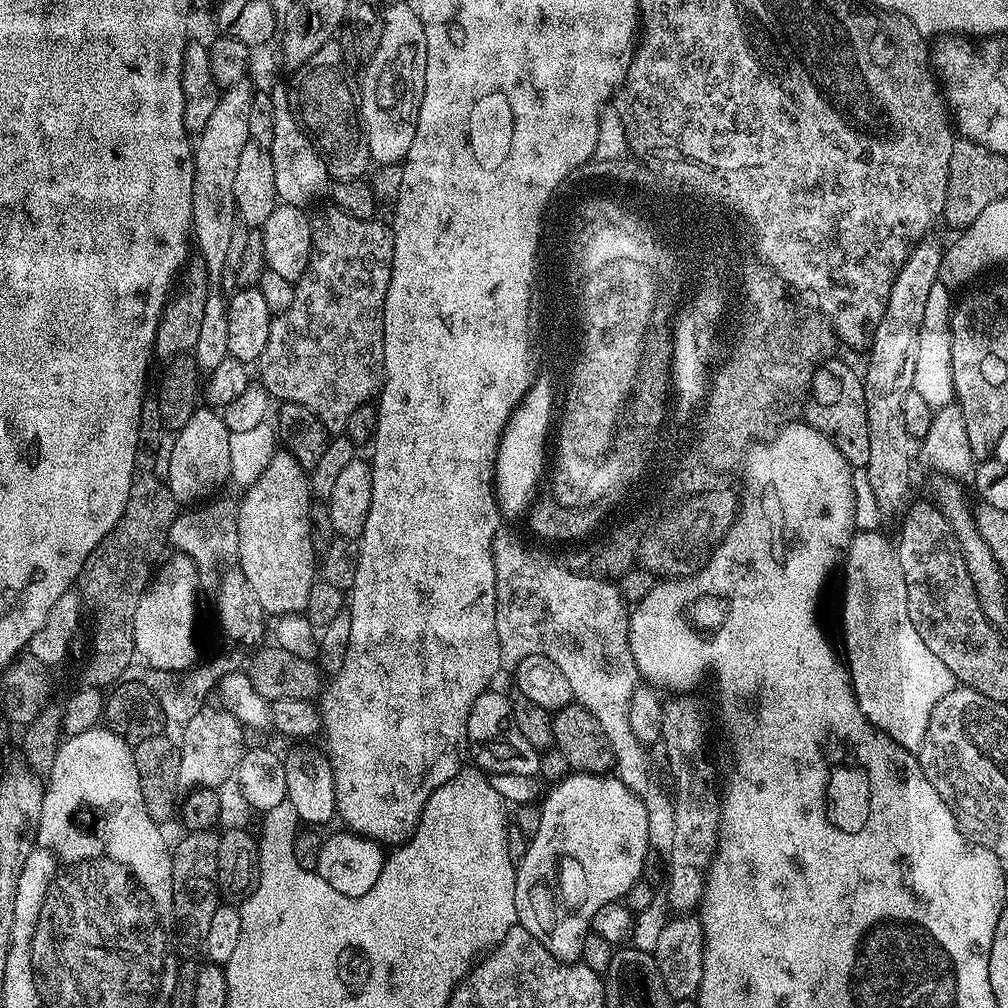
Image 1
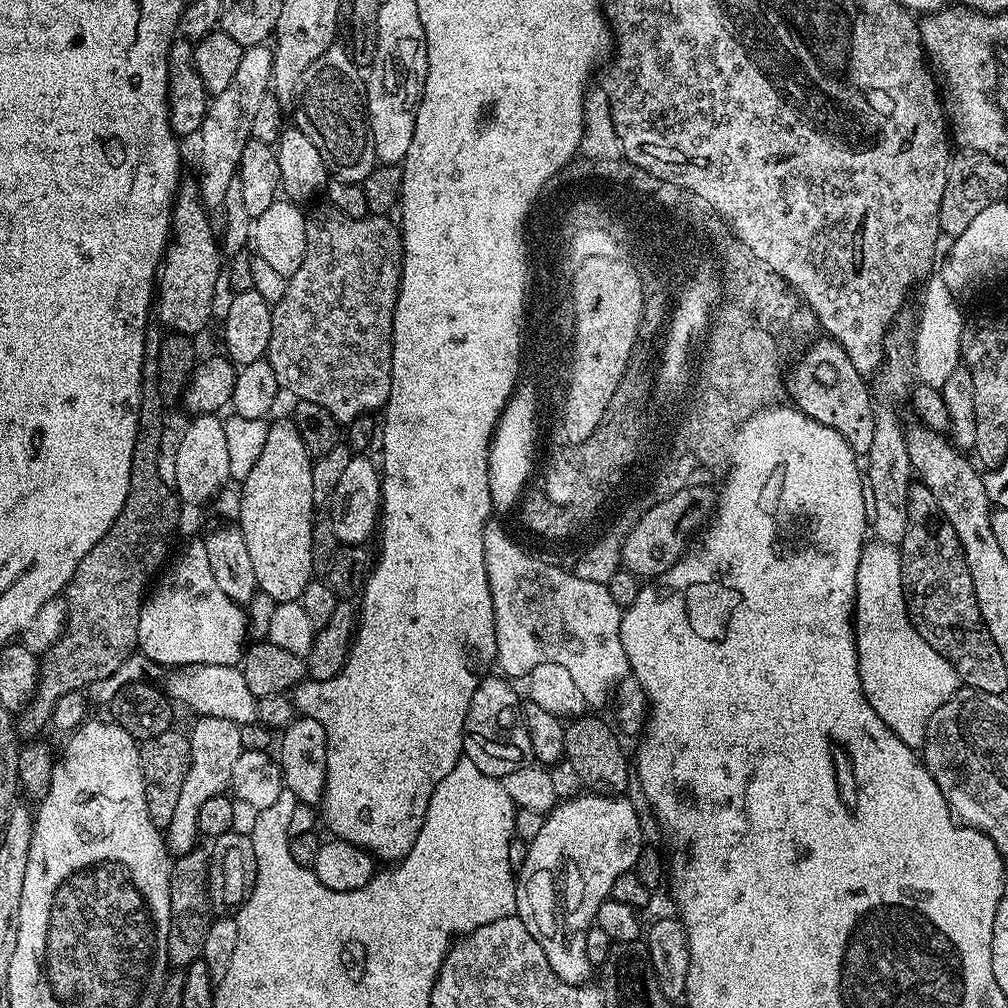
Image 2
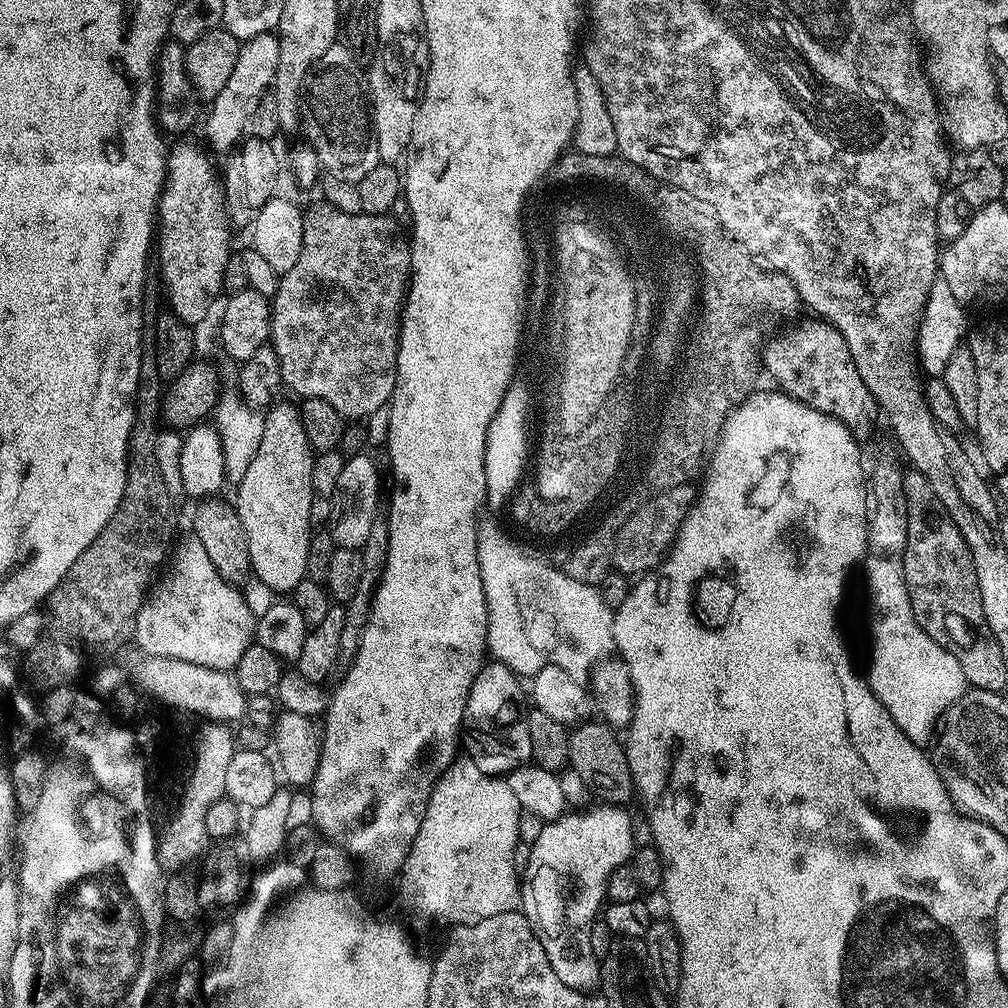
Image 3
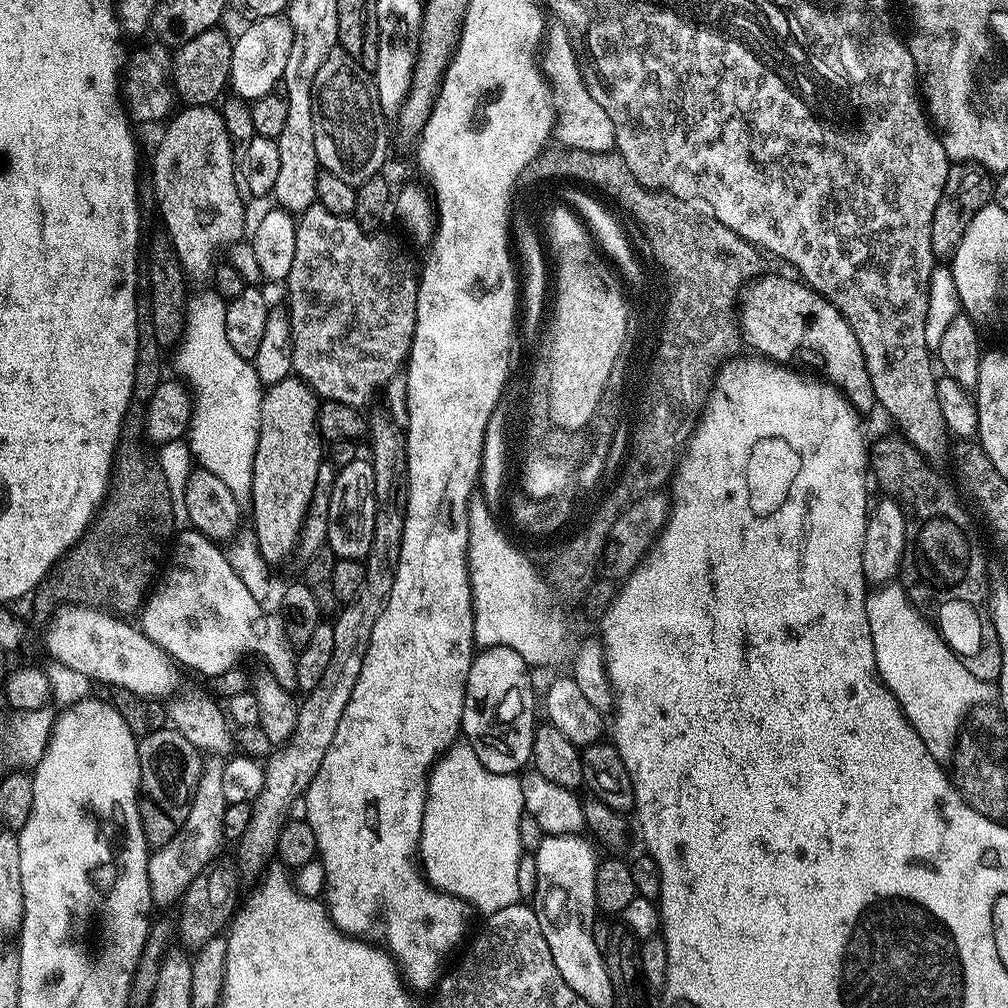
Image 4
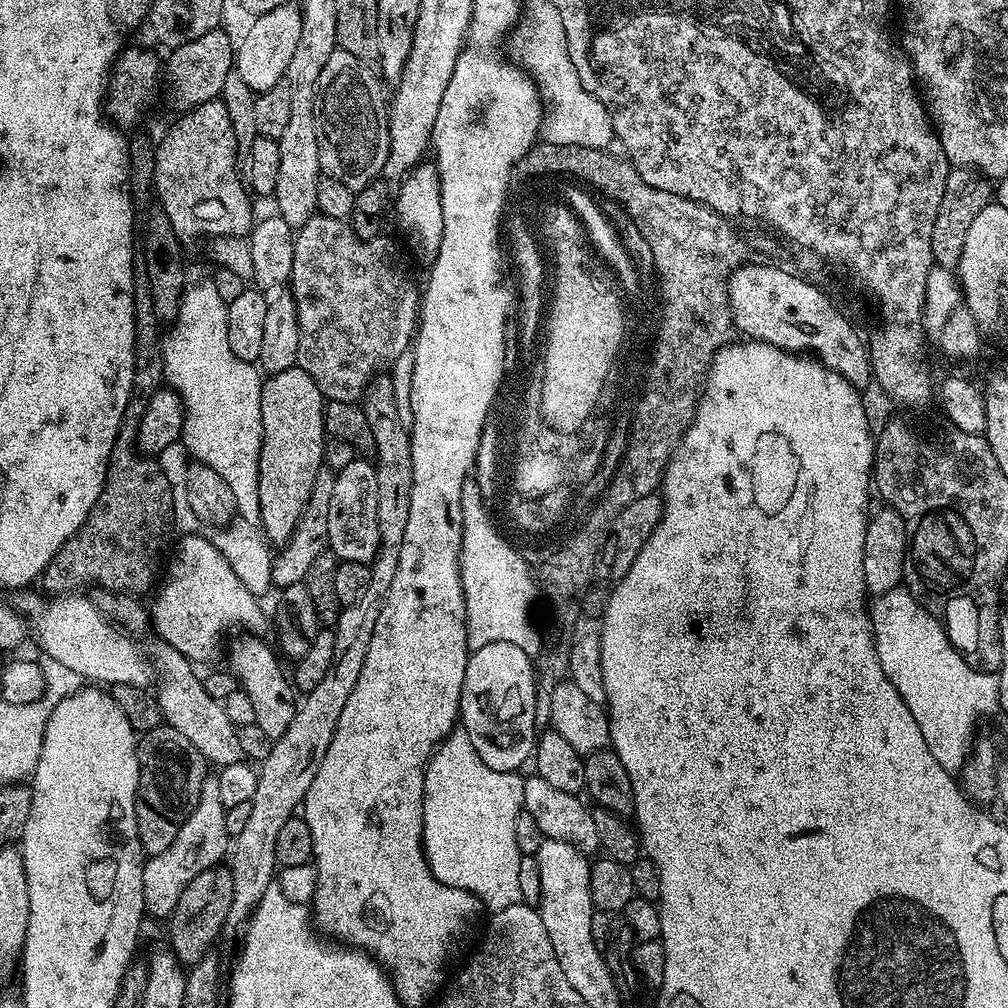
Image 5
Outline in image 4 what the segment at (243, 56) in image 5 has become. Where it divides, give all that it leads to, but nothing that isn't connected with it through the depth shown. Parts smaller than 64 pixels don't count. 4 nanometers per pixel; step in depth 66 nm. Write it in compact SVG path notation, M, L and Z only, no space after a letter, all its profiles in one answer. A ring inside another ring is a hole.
M283 15L256 18L251 22L253 24L240 37L237 35L232 42L232 78L230 88L231 91L236 91L237 94L235 95L244 102L251 102L269 95L275 89L272 87L275 84L277 87L283 81L286 58L290 58L290 46L292 45L292 28L288 25L287 19Z

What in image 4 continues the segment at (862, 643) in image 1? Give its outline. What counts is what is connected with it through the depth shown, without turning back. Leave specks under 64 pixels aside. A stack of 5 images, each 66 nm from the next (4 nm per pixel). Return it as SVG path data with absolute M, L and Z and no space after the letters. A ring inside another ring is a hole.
M887 582L869 591L866 598L866 618L872 631L876 671L879 672L882 683L899 702L905 718L910 722L910 726L914 726L918 738L926 742L926 750L930 750L930 754L937 758L951 757L964 717L973 706L993 699L993 685L987 680L974 678L974 674L966 670L960 657L950 650L950 646L935 627L913 606L912 600L899 583Z

